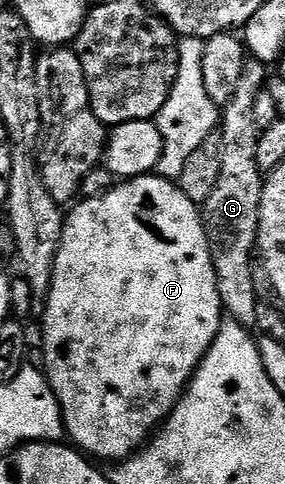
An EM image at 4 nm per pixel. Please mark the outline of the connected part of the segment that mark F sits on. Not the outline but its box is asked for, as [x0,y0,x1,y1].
[40,174,224,462]

